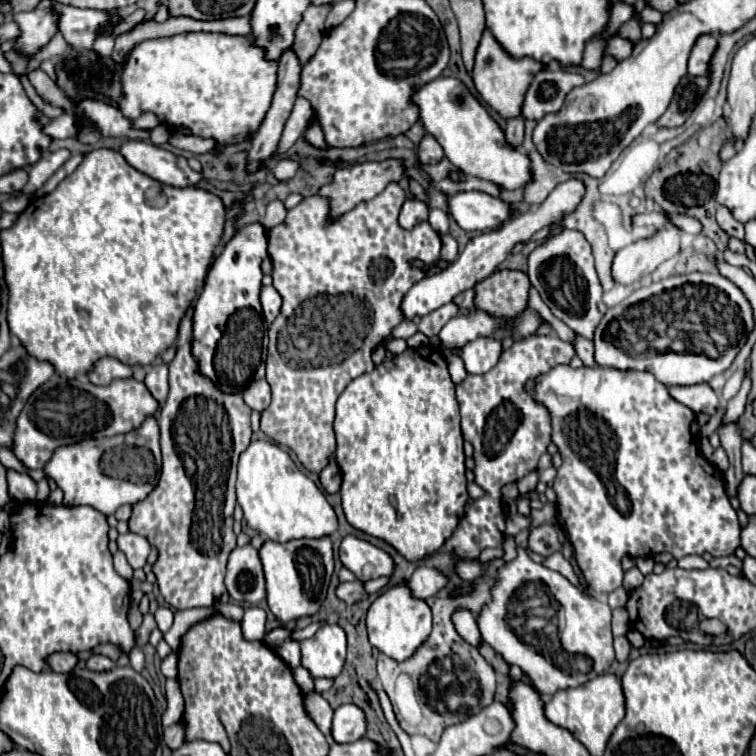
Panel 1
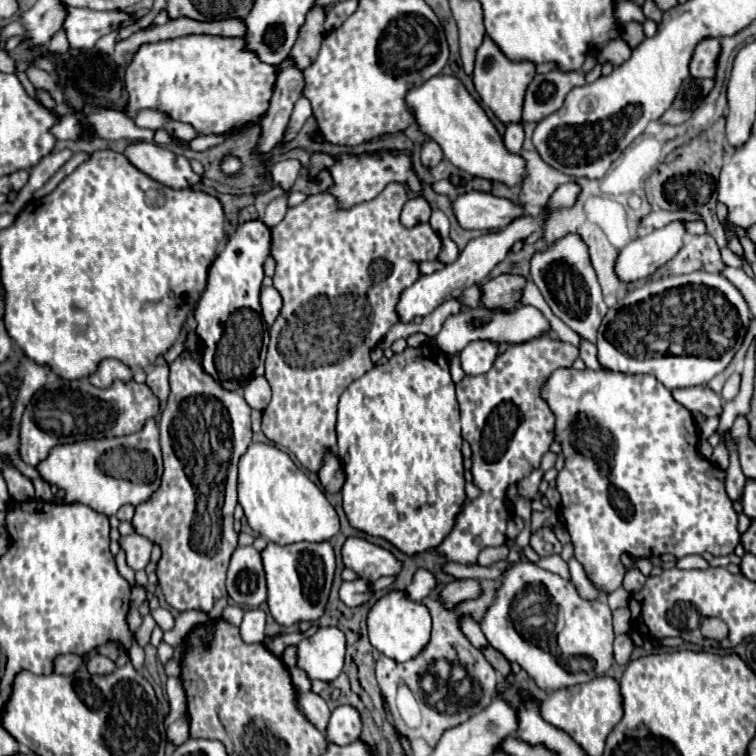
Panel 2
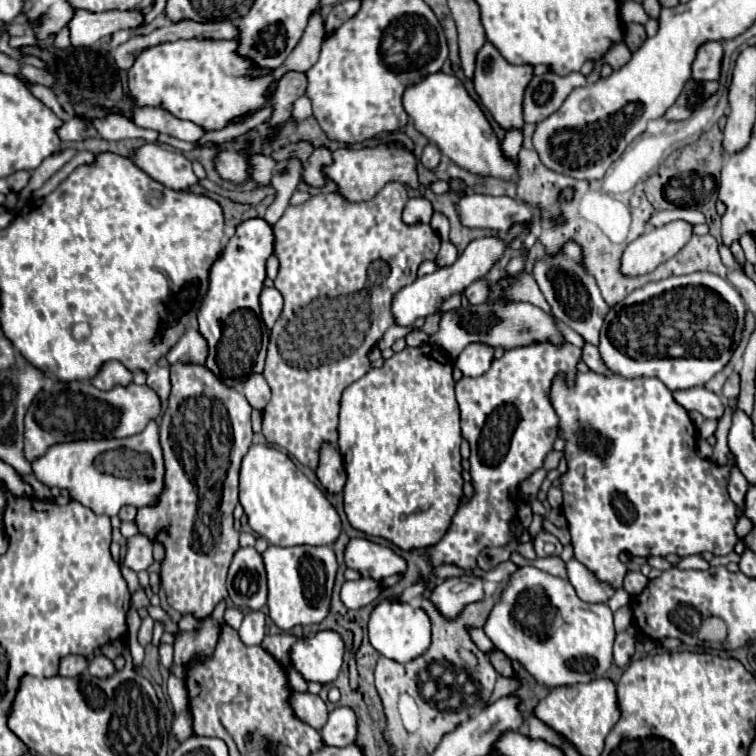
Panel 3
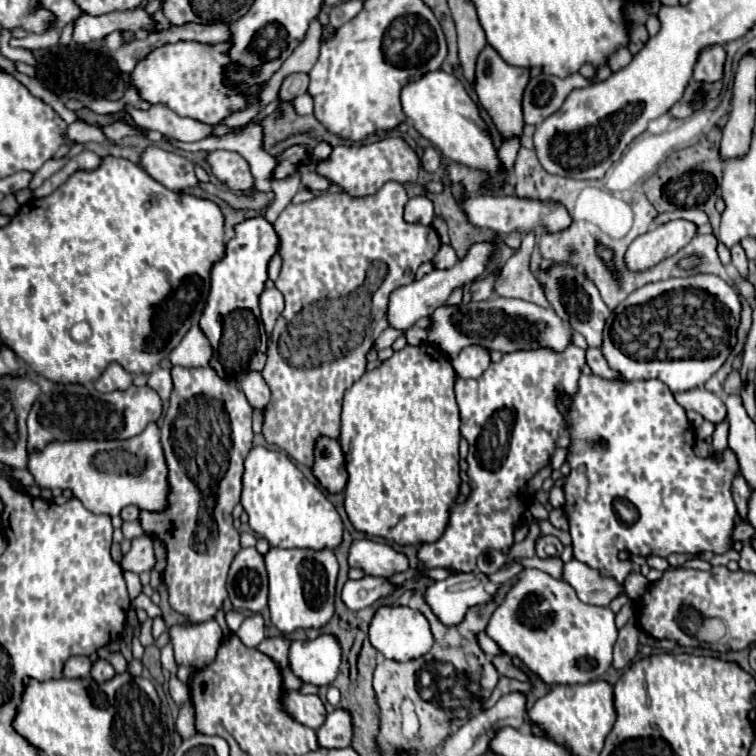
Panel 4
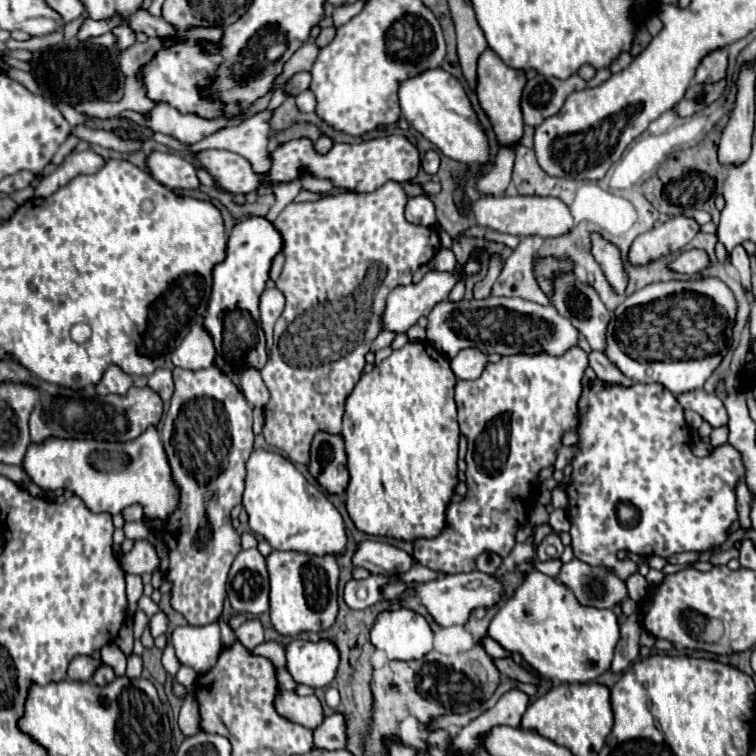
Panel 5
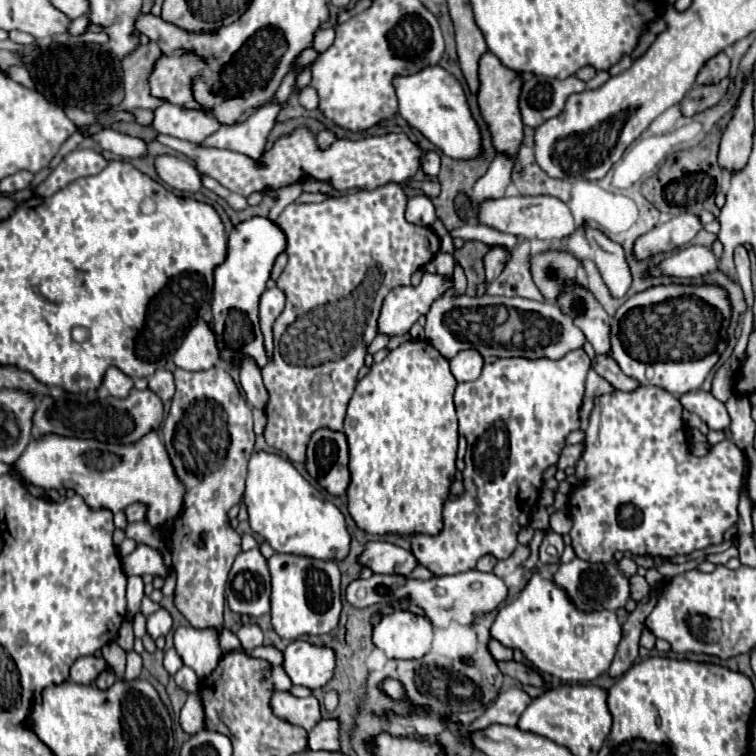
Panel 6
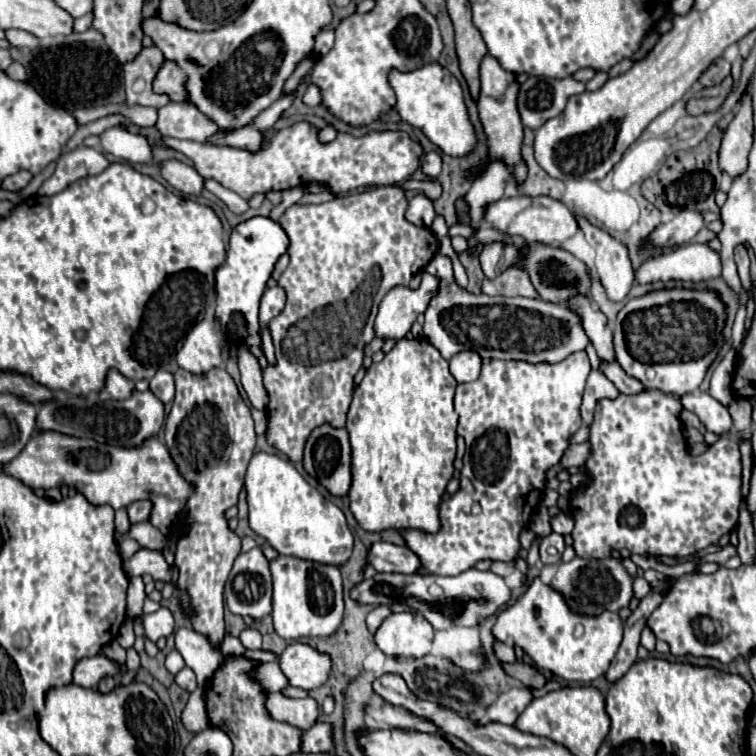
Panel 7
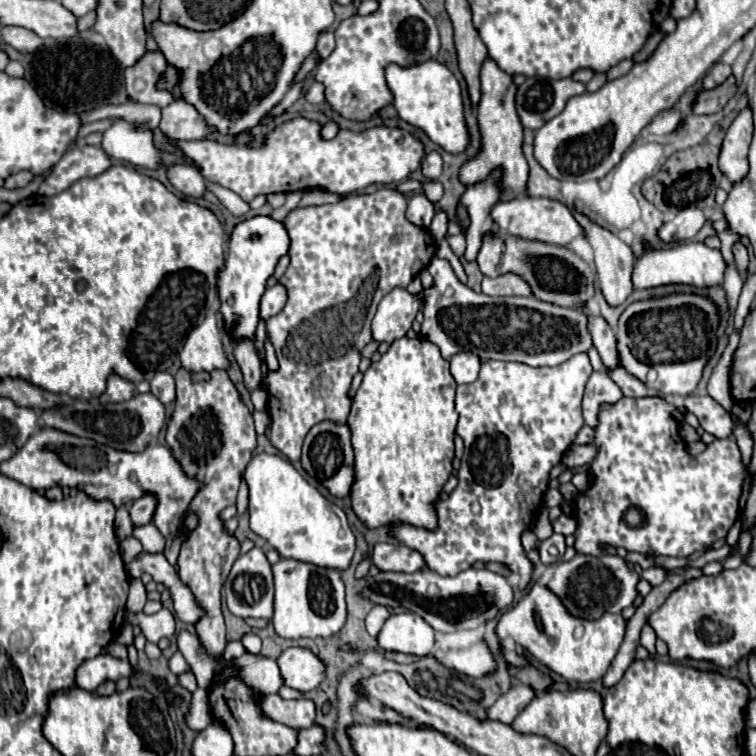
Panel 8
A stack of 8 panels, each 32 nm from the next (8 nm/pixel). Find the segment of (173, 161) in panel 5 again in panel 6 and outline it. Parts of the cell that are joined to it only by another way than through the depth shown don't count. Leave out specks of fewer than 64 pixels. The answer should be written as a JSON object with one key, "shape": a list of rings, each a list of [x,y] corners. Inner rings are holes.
{"shape":[[[154,156],[154,170],[158,178],[174,190],[198,192],[202,188],[196,166],[178,156]]]}

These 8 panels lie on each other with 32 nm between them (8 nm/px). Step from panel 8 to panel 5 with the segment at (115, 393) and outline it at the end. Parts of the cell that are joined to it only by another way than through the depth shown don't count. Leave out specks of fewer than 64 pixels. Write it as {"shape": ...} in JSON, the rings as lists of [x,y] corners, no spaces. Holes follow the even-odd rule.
{"shape":[[[112,364],[102,380],[96,384],[96,392],[98,394],[112,394],[112,392],[118,392],[118,394],[126,394],[128,388],[132,386],[132,376],[128,376],[120,366]]]}

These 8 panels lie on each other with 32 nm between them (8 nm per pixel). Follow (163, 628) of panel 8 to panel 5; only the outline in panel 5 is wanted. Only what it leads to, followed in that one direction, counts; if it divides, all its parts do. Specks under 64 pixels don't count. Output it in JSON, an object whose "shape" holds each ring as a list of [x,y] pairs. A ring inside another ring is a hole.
{"shape":[[[158,612],[156,616],[150,618],[150,632],[152,632],[154,638],[158,638],[160,634],[164,634],[166,630],[168,630],[168,620],[166,620],[166,616],[162,612]]]}

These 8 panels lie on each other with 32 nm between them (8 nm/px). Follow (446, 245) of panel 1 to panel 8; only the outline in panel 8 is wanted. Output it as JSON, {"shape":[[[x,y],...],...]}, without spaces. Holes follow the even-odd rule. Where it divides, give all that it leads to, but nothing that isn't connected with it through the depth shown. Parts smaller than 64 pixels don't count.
{"shape":[[[438,256],[428,264],[428,272],[434,276],[434,286],[426,290],[422,336],[436,344],[446,360],[458,352],[474,352],[482,360],[494,358],[530,366],[556,366],[574,354],[588,352],[592,346],[586,316],[574,308],[522,296],[492,298],[476,294],[460,284],[450,262]]]}

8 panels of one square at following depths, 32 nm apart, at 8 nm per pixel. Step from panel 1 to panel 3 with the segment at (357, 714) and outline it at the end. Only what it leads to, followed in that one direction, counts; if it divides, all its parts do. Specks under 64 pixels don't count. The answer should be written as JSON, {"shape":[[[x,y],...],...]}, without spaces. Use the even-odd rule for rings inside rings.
{"shape":[[[338,706],[336,710],[330,712],[330,718],[326,726],[322,728],[322,740],[326,746],[348,746],[356,740],[358,736],[358,720],[352,708],[348,706]]]}

